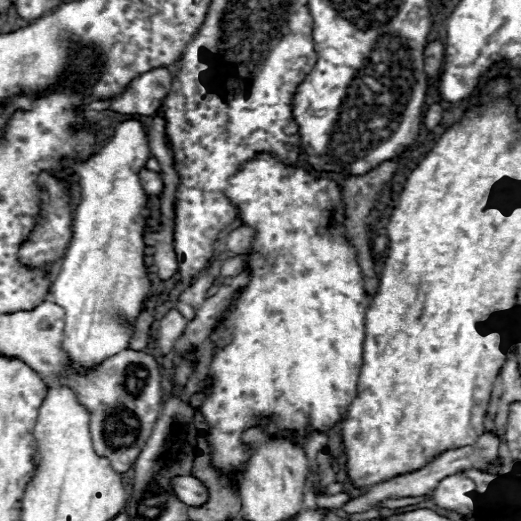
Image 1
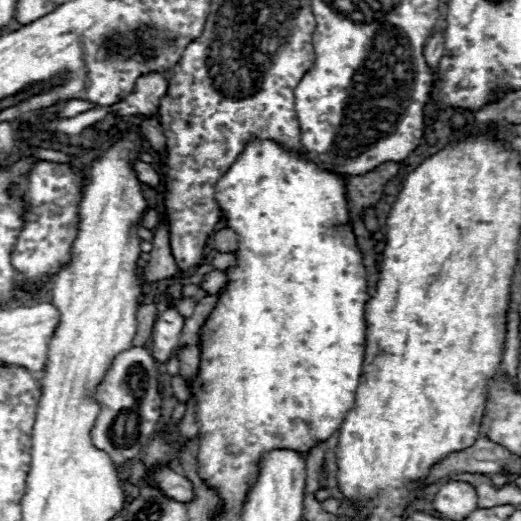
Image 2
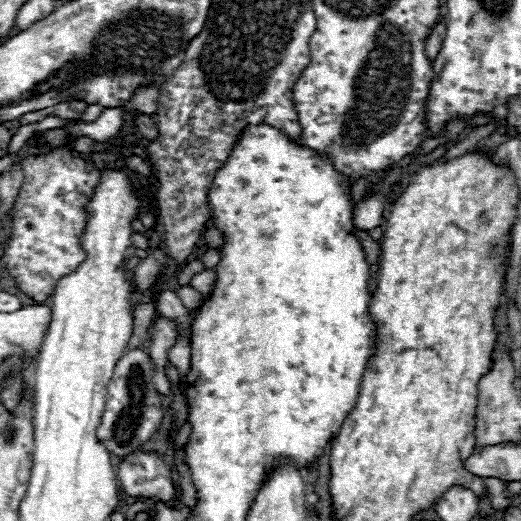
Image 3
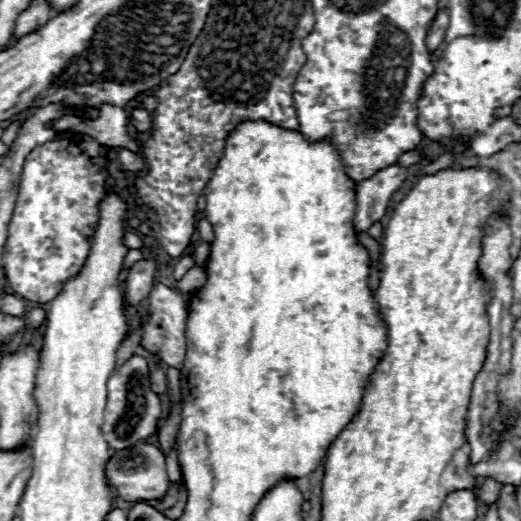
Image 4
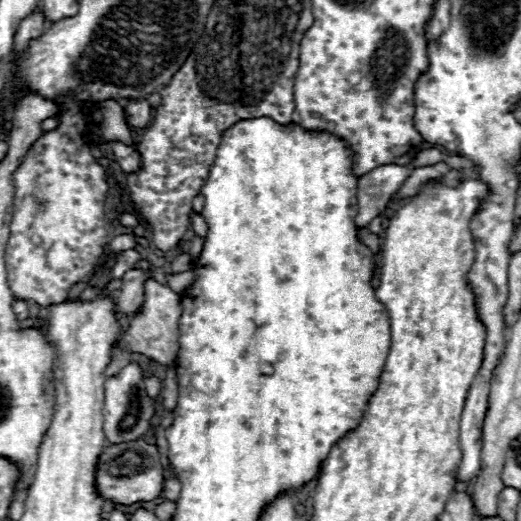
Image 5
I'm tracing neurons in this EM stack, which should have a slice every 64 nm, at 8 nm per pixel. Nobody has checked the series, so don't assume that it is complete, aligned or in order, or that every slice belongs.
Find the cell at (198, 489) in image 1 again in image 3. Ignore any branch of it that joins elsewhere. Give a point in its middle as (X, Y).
(141, 474)

